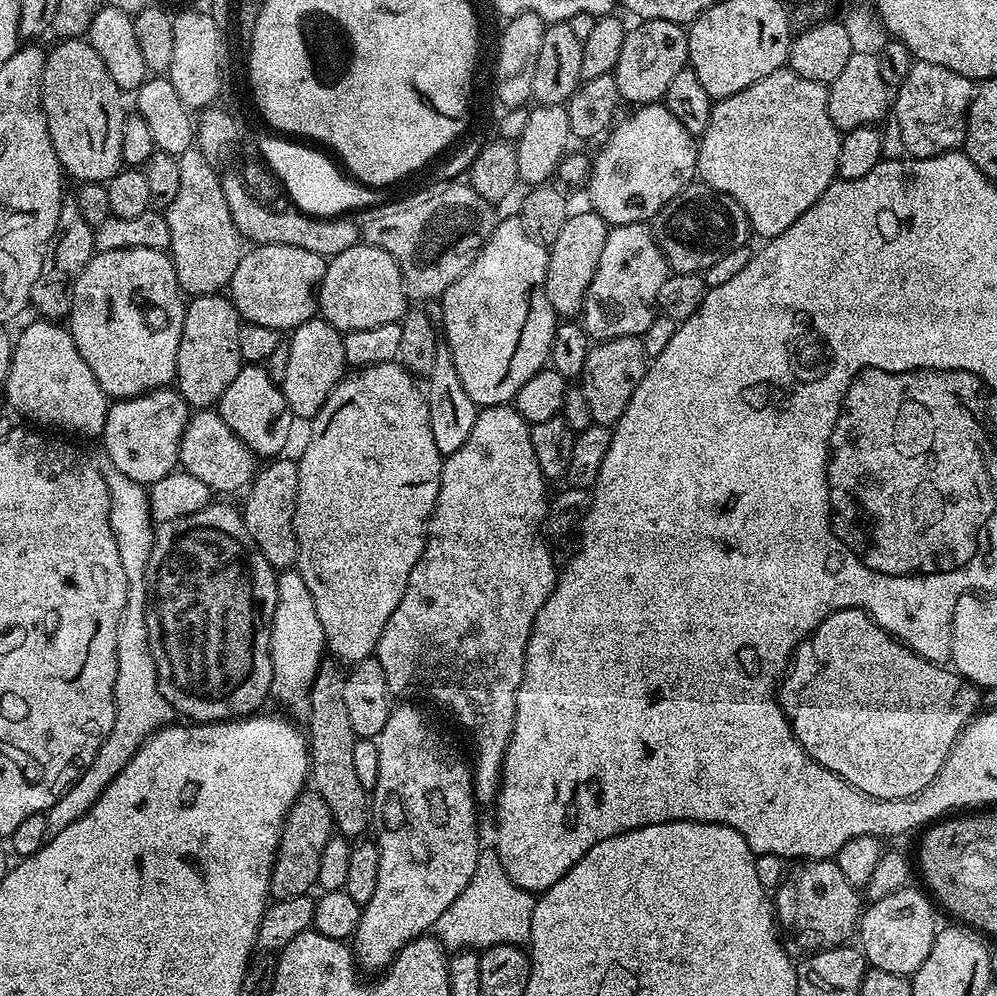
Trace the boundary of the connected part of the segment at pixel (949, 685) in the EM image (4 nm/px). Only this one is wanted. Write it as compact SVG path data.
M843 608L823 617L817 624L820 625L817 628L815 625L807 638L801 639L795 645L794 655L778 688L780 707L784 709L784 715L788 717L788 725L792 728L792 733L796 735L796 740L806 750L806 754L814 758L814 762L826 766L826 770L838 774L850 786L854 786L857 792L863 792L865 796L871 796L874 800L901 800L926 790L926 786L930 786L930 782L934 782L934 778L942 770L950 750L956 745L956 739L960 737L965 726L972 723L974 717L981 711L981 689L965 680L951 667L920 656L903 640L896 639L885 628L880 627L862 608Z

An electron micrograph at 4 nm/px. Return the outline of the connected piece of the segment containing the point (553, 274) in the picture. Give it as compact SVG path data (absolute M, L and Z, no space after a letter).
M573 211L559 231L558 238L548 248L548 269L544 289L557 317L576 318L581 315L586 290L590 290L594 270L598 270L598 258L602 258L602 246L606 246L609 227L594 211Z

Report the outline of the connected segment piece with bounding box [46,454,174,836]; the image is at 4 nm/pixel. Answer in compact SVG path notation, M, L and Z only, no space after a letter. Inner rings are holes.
M107 456L95 457L97 468L103 470L104 481L110 494L110 526L114 534L114 542L118 546L118 558L122 558L122 570L126 574L128 589L124 612L116 627L116 681L114 682L114 698L116 713L114 726L108 737L102 742L98 754L94 754L94 762L86 766L86 770L68 787L67 792L60 795L53 808L48 809L48 835L56 836L70 822L78 822L94 802L114 782L114 778L134 758L144 741L153 732L165 727L173 719L174 709L160 693L160 683L156 680L156 666L152 662L152 653L148 650L146 634L146 618L144 617L144 575L152 549L154 521L148 505L148 494L145 485L126 478L117 468L109 466Z

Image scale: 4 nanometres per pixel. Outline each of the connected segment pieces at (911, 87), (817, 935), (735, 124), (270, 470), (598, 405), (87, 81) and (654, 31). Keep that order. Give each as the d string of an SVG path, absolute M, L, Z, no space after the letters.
M916 60L910 74L906 74L894 92L894 116L896 112L900 140L908 151L905 153L915 158L957 151L964 143L973 91L973 81L962 78L962 74L946 70L946 66L934 66L930 62Z
M835 859L801 860L791 867L780 889L774 892L774 915L787 947L799 954L841 947L847 941L844 939L857 931L862 915L861 893L853 884L846 882Z
M785 66L774 70L774 74L766 74L766 78L758 78L754 86L746 86L746 90L738 90L738 94L730 94L726 99L713 103L710 122L704 133L698 137L696 171L703 183L710 185L714 190L725 192L748 211L748 227L755 235L757 232L758 235L764 236L763 238L771 238L794 226L794 222L798 222L798 218L802 218L802 214L806 214L806 210L810 210L810 206L814 206L814 202L818 202L818 198L822 198L822 194L830 187L832 181L837 179L836 167L841 135L840 129L834 126L828 113L828 88L818 82L810 82L810 78L794 74L791 68Z
M276 458L257 471L247 491L241 516L247 532L263 552L263 557L278 572L291 569L299 561L293 514L296 512L299 465L292 459Z
M639 336L602 340L589 347L586 366L578 380L586 394L586 403L590 406L590 414L595 423L612 426L618 418L622 418L649 363L649 357L644 354L644 341Z
M87 39L60 40L57 45L53 52L49 51L45 55L44 73L40 79L40 97L54 154L58 158L61 169L69 177L72 175L76 182L107 182L124 164L122 122L126 115L125 97L114 82L114 78L110 78L106 66L102 66L102 58L98 58L98 50L94 50L94 46L89 44Z
M645 20L637 25L625 31L614 73L621 101L629 100L632 106L663 101L674 74L688 64L688 33L681 25L665 20Z

